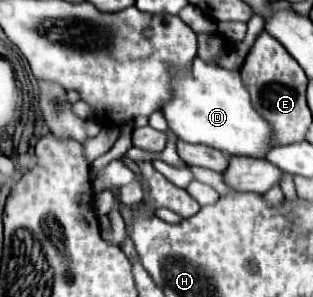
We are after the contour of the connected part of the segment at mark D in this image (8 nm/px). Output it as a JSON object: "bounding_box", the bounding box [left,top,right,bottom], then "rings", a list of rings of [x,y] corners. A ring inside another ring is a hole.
{"bounding_box":[160,56,270,156],"rings":[[[196,56],[192,68],[174,70],[172,98],[160,106],[168,128],[186,142],[206,144],[232,156],[266,156],[270,150],[270,126],[254,112],[248,90],[240,80],[240,72],[224,70],[214,64],[206,64]]]}

